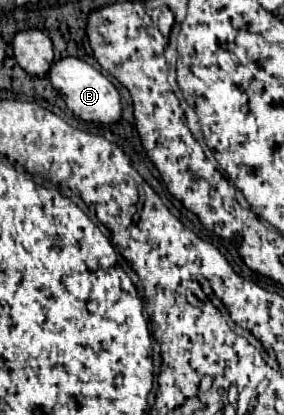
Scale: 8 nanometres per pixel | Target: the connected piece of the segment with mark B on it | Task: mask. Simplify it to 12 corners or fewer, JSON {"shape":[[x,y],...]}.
{"shape":[[77,57],[49,81],[79,119],[109,125],[121,99],[105,75]]}

